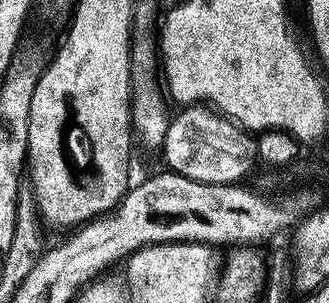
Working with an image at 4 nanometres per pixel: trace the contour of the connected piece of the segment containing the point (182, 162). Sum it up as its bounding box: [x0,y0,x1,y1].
[162,105,258,185]

